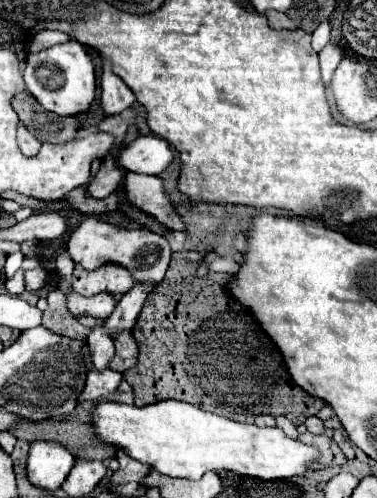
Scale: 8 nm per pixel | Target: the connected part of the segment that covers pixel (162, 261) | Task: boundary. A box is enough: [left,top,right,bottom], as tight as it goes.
[68,219,170,287]

